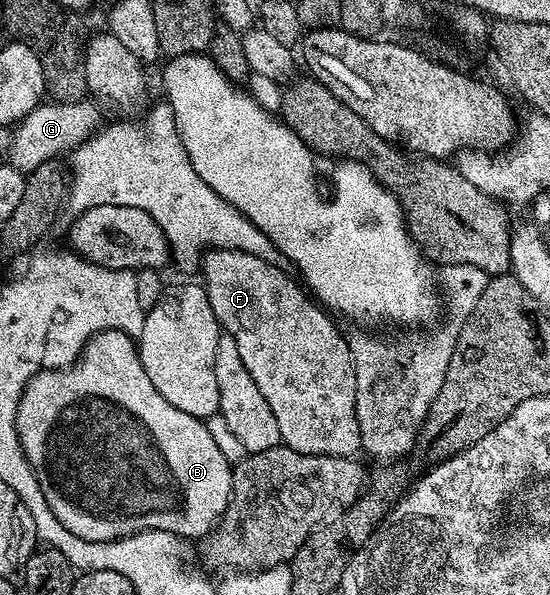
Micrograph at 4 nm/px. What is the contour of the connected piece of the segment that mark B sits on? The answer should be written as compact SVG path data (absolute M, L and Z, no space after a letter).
M100 331L92 336L84 345L79 359L70 367L61 367L58 371L37 371L36 376L24 387L22 397L16 410L16 432L24 450L26 461L36 474L38 485L46 497L46 505L74 533L74 537L82 537L86 541L112 543L115 539L125 539L127 535L137 535L139 531L169 531L172 536L181 540L203 540L204 536L220 522L222 513L228 508L228 498L232 492L232 468L229 456L222 453L220 446L214 441L207 422L197 416L172 407L169 401L159 395L137 351L137 340L124 331Z

